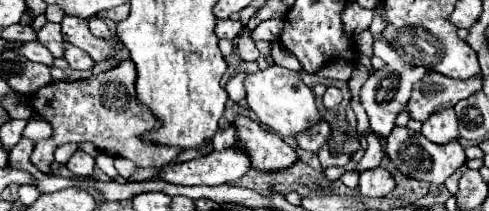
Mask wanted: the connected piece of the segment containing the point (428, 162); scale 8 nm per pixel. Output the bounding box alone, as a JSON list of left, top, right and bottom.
[386,127,466,185]

